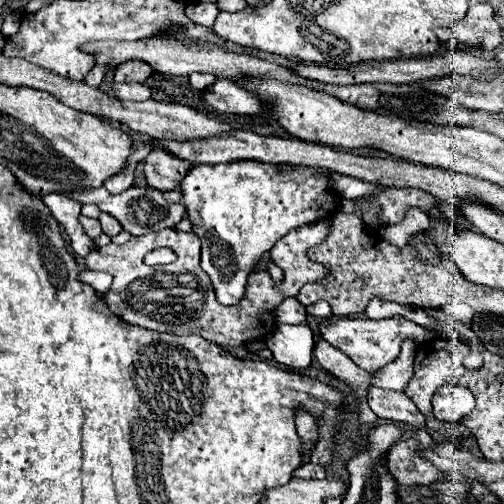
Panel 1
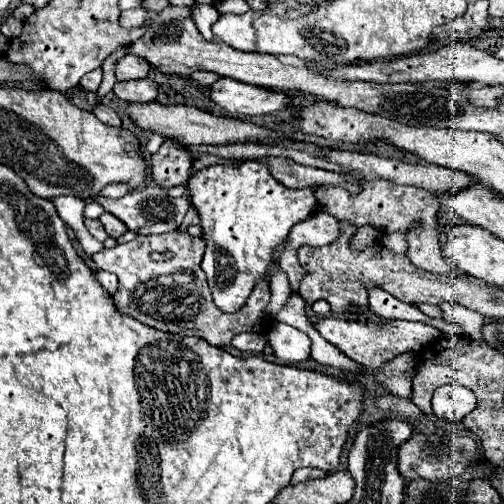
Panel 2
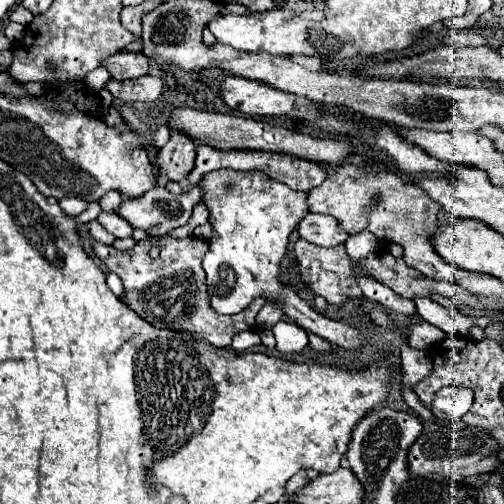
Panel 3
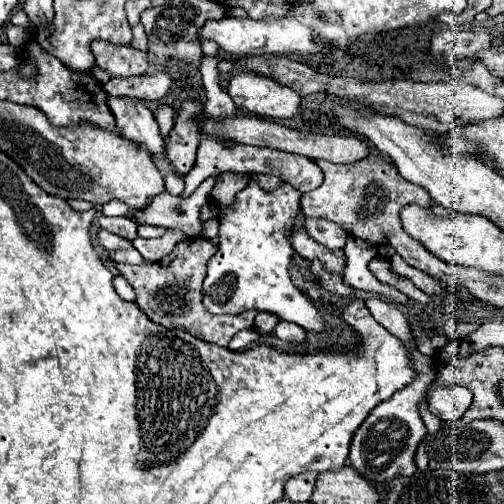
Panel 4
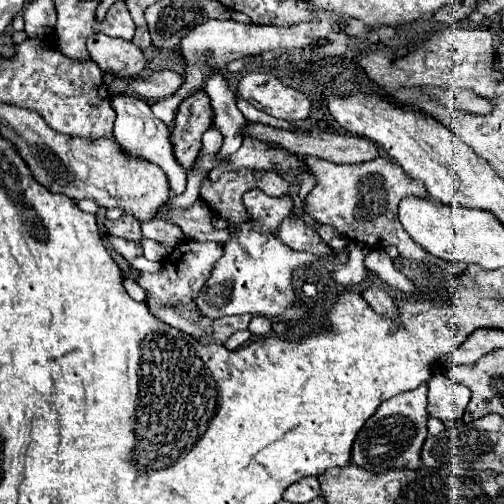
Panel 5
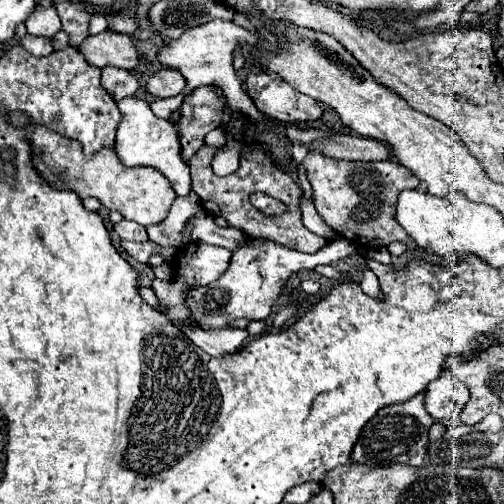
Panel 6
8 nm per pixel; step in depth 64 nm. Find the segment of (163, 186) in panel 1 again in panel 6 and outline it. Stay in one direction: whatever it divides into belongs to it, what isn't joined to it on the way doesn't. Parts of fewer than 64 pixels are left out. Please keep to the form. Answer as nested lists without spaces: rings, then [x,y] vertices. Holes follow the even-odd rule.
[[[200,86],[184,98],[178,110],[178,136],[182,148],[180,154],[184,162],[188,162],[204,146],[204,136],[220,126],[222,110],[224,102],[216,96],[212,86]]]

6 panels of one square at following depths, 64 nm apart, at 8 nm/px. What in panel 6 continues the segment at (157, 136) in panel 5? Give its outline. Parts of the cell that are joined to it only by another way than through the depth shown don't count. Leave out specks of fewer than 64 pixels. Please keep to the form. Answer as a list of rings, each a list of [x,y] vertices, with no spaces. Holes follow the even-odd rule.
[[[128,96],[116,102],[122,120],[116,128],[116,154],[128,166],[152,166],[160,170],[172,184],[178,196],[186,196],[190,192],[190,170],[188,164],[180,156],[180,142],[176,136],[176,126],[168,120],[156,118],[146,100]]]

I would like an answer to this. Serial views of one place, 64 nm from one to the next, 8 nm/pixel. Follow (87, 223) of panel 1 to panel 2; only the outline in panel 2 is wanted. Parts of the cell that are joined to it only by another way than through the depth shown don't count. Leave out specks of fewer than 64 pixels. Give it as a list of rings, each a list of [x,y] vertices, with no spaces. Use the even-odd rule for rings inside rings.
[[[84,220],[84,226],[88,228],[88,232],[90,232],[96,240],[100,240],[100,242],[106,240],[106,232],[104,232],[100,220]]]

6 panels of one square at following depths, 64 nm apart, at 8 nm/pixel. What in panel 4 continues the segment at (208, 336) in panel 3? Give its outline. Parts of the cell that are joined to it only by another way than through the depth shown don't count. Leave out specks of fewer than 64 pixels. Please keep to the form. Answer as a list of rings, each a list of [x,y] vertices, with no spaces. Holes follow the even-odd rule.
[[[196,238],[196,240],[182,240],[174,246],[170,254],[166,254],[158,262],[146,262],[140,266],[134,264],[122,264],[116,262],[114,266],[118,272],[128,280],[128,284],[136,292],[136,306],[156,324],[164,328],[178,328],[186,330],[192,336],[198,336],[202,340],[208,340],[218,346],[228,346],[232,336],[240,330],[252,328],[254,316],[258,314],[256,310],[248,310],[238,315],[214,315],[206,312],[202,306],[202,280],[206,276],[206,262],[208,256],[216,250],[214,242],[206,238]]]

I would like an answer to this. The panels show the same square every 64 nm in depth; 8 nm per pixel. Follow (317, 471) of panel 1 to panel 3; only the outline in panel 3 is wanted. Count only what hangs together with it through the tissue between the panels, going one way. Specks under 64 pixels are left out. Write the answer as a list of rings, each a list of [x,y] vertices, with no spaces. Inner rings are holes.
[[[300,470],[296,476],[292,476],[292,480],[288,480],[288,486],[286,486],[286,494],[292,496],[294,492],[298,492],[304,484],[308,484],[308,480],[316,478],[318,472],[316,470]]]

